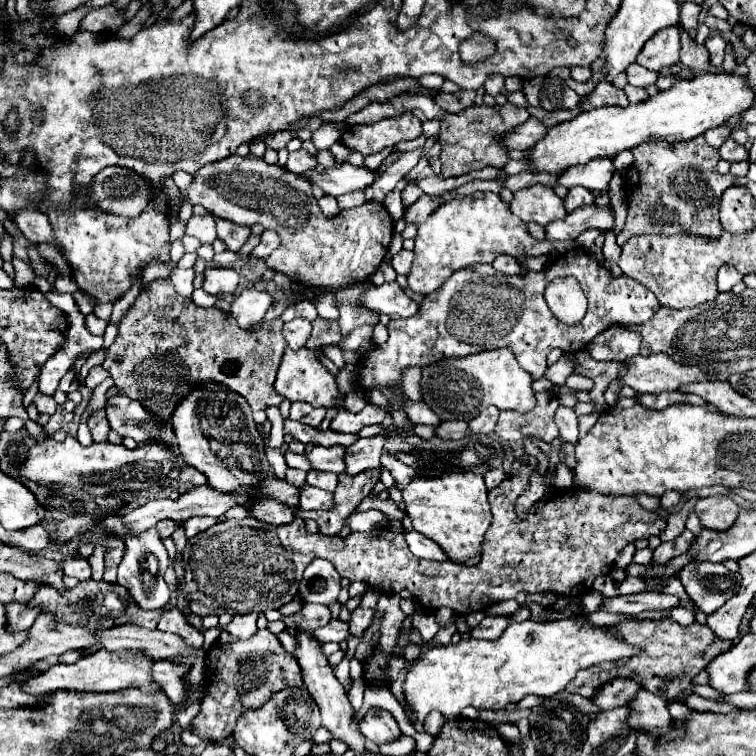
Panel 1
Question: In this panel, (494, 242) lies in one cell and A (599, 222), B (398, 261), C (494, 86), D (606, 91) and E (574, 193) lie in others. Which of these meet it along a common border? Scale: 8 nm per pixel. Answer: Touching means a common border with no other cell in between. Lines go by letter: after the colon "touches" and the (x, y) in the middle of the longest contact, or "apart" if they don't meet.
A: touches (559, 239)
B: touches (412, 263)
C: apart
D: apart
E: apart

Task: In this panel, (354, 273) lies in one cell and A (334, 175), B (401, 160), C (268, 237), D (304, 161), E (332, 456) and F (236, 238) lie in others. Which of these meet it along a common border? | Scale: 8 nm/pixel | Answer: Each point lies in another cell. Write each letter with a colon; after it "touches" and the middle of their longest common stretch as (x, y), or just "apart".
A: touches (304, 180)
B: touches (374, 201)
C: touches (279, 242)
D: touches (291, 171)
E: apart
F: touches (234, 222)

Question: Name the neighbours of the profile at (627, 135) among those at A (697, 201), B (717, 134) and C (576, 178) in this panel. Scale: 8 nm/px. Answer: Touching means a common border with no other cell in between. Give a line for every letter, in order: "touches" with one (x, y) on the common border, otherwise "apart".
A: touches (666, 141)
B: touches (713, 127)
C: touches (587, 161)

